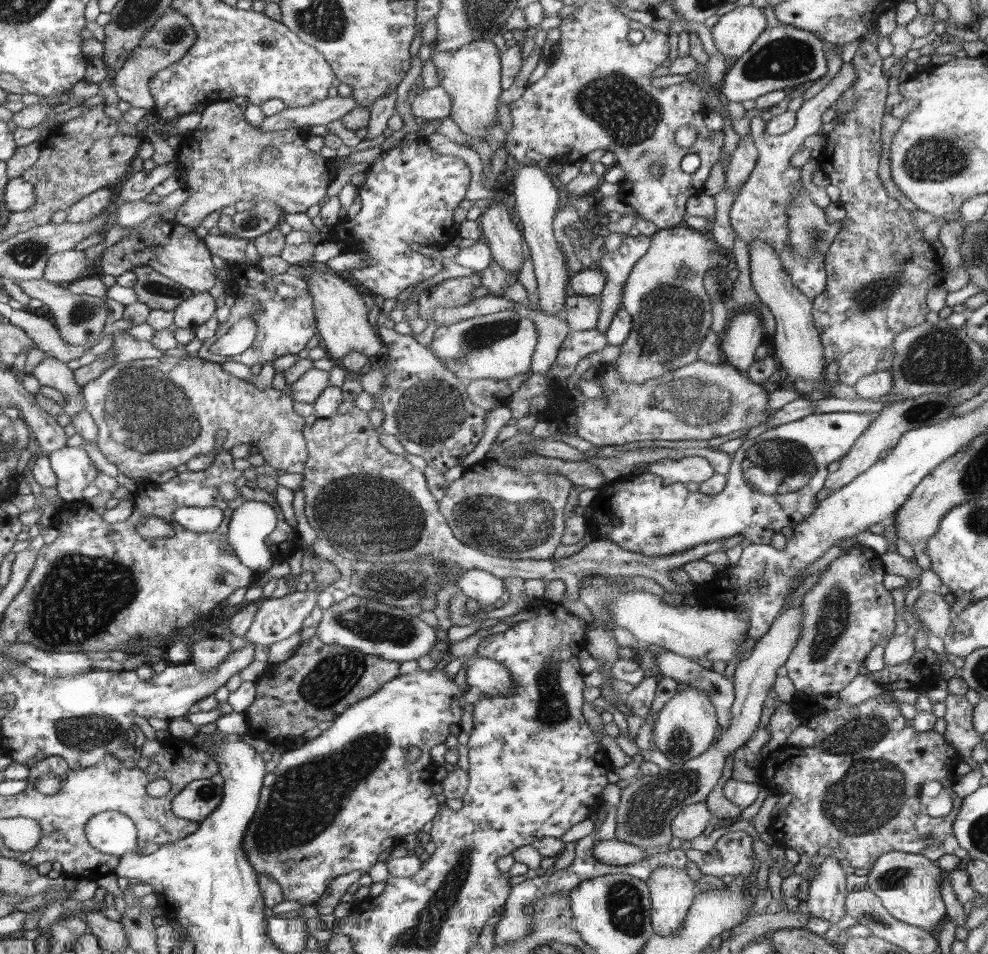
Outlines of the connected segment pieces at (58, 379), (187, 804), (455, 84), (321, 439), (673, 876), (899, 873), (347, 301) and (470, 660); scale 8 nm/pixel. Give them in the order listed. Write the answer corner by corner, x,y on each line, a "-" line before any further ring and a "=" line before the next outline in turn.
46,356
37,364
29,367
29,373
37,378
41,386
51,386
66,395
63,412
70,416
85,411
85,403
81,396
82,386
74,378
73,368
56,357
=
200,779
191,782
186,789
176,794
172,799
171,808
180,818
201,822
218,809
222,798
221,785
216,785
209,779
=
476,40
466,46
460,46
455,52
436,51
432,44
434,66
440,82
448,95
452,97
449,117
456,122
460,130
468,136
485,140
490,127
496,125
496,108
500,96
500,52
492,40
=
354,406
345,414
316,419
312,425
304,426
303,434
307,438
308,458
302,472
301,488
306,495
307,522
320,539
326,539
343,558
352,562
364,560
372,564
394,564
415,560
419,556
433,556
451,570
450,575
456,575
459,570
479,569
501,579
541,578
546,582
562,579
567,598
576,601
580,599
578,581
593,575
642,576
656,581
666,591
694,593
698,584
692,580
684,585
677,584
670,579
668,571
703,559
706,554
722,551
722,544
726,541
710,542
674,557
656,559
626,551
606,540
591,541
580,552
555,561
483,554
456,538
439,510
438,500
430,494
425,474
406,462
403,456
388,452
378,442
378,429
370,424
366,411
=
662,866
652,870
650,877
646,880
651,890
651,922
654,931
658,935
672,935
680,931
688,917
688,909
696,900
698,888
694,880
686,874
686,869
=
892,851
880,855
868,875
867,887
880,898
884,908
898,920
928,932
936,933
934,926
946,916
944,902
940,900
941,868
932,864
927,855
=
311,262
300,264
304,272
304,280
311,288
312,298
315,299
316,318
319,319
320,342
327,352
327,356
335,362
344,358
350,351
360,351
360,354
374,356
384,348
382,340
374,332
372,324
368,322
368,308
358,294
358,290
350,284
350,280
342,280
338,274
330,270
320,270
312,266
=
478,653
464,657
467,684
479,688
485,695
510,695
514,689
512,674
503,663
495,659
484,658

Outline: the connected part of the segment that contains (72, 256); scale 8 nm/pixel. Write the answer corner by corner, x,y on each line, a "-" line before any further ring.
74,248
65,251
58,251
46,260
44,279
57,285
66,286
81,278
82,272
87,266
92,265
85,257
84,250
78,251

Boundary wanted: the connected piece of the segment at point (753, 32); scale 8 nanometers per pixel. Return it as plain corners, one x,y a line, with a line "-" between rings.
737,6
732,12
720,17
711,28
718,51
726,58
740,58
756,42
766,28
763,11
750,6

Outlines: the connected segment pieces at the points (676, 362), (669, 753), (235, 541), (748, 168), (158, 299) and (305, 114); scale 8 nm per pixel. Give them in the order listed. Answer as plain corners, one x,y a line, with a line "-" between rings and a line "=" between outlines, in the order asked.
685,224
658,229
651,237
651,248
636,262
627,284
623,287
622,306
632,315
632,330
624,344
620,345
621,355
612,365
616,365
618,373
622,375
622,381
628,383
642,384
670,370
698,362
698,345
710,331
712,320
710,298
703,286
704,277
710,269
717,266
729,268
733,260
719,248
719,243
714,238
=
688,686
677,691
660,710
652,728
655,748
661,750
673,764
682,764
699,757
712,746
718,725
718,714
710,695
702,694
700,689
=
246,502
234,510
230,516
228,524
228,542
233,550
235,558
239,559
253,572
266,573
274,563
272,554
269,552
266,540
271,537
271,533
277,528
278,512
266,502
=
749,132
741,138
736,151
730,155
730,164
728,164
728,170
725,171
726,183
723,190
730,190
730,192
736,190
737,195
752,170
755,169
758,156
758,150
752,141
752,134
=
136,266
134,292
138,301
148,305
151,309
174,311
180,302
193,296
190,288
185,288
174,280
152,270
150,266
=
338,95
317,100
308,106
286,107
279,114
266,116
264,122
256,127
260,127
262,131
277,131
291,128
305,129
306,126
324,126
334,120
341,120
345,114
356,107
354,97
344,98

